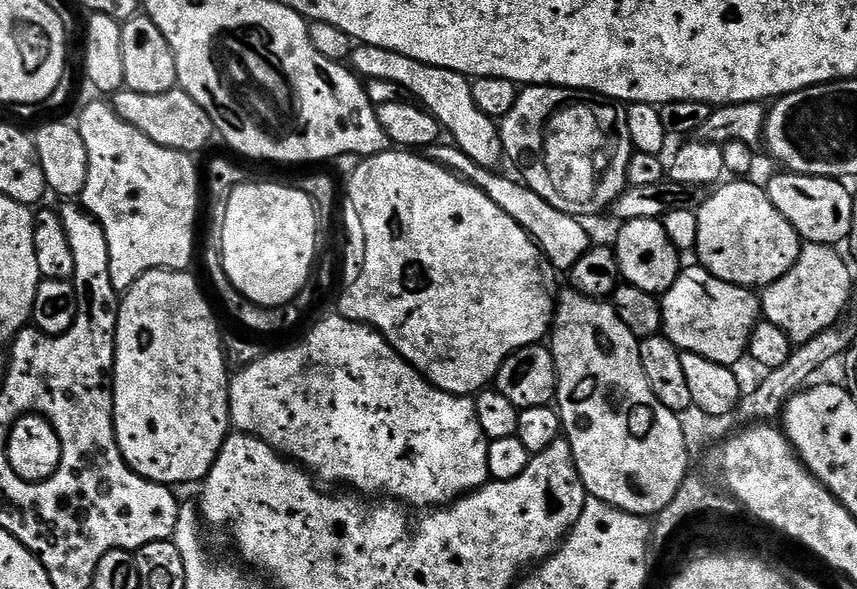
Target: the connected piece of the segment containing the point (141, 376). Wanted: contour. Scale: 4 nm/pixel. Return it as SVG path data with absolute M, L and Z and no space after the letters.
M159 268L153 272L142 274L138 282L128 287L120 300L120 313L116 315L116 364L112 367L112 417L114 418L114 430L116 441L120 447L122 458L142 478L146 478L155 484L192 484L203 481L208 471L214 466L218 454L222 450L224 440L230 434L230 417L228 415L228 385L230 383L230 369L224 354L222 343L222 328L216 325L216 316L204 297L198 281L192 277L188 270L173 270Z

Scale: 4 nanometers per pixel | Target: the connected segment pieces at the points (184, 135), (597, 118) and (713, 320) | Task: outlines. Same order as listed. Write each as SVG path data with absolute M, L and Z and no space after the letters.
M179 86L170 89L166 94L138 94L134 90L123 87L110 96L112 109L122 118L122 122L130 122L134 130L142 130L150 142L158 142L158 146L166 146L170 150L178 150L189 154L197 154L208 143L214 140L212 120Z
M534 84L519 93L503 120L499 121L500 141L504 156L516 163L519 179L534 190L550 206L577 218L607 213L613 202L629 187L628 163L633 154L630 130L626 130L626 114L619 103L595 94L577 92L575 88L552 88Z
M702 266L695 267L685 267L674 282L674 286L670 286L670 290L663 293L663 335L667 336L670 343L675 344L681 352L702 354L702 358L710 358L710 362L736 366L740 359L745 359L748 340L752 336L754 326L761 319L760 296L753 289L711 276Z

